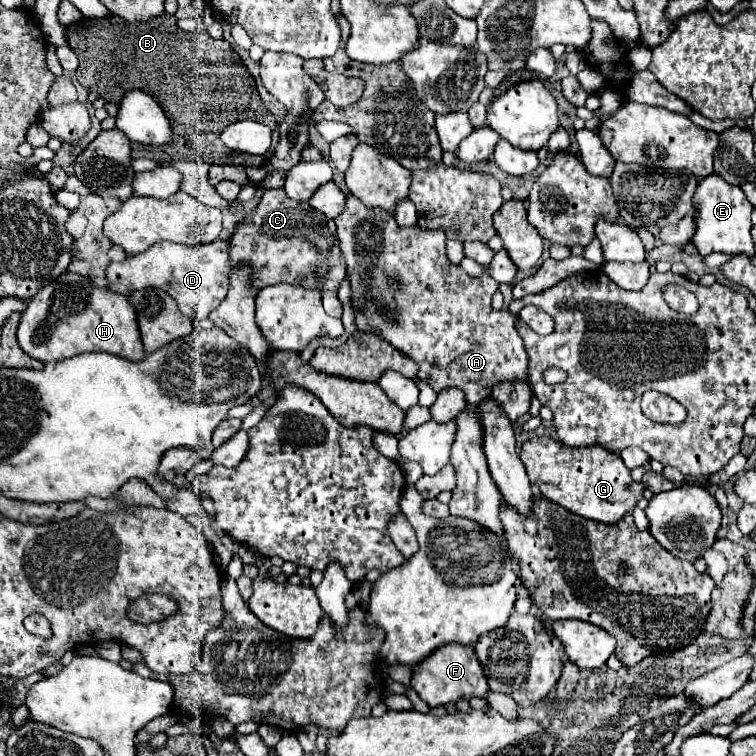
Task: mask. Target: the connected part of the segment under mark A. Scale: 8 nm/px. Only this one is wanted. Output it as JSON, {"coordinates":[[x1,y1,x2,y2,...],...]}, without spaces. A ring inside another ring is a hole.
{"coordinates":[[347,194,347,206,335,224,341,252,347,260,357,328,381,334,395,348,411,356,419,364,419,380,435,392,447,386,461,388,469,404,489,398,493,384,501,380,527,380,527,352,515,330,515,316,507,310,493,310,491,306,497,282,487,274,487,268,483,268,481,276,469,276,459,264,453,264,445,248,449,240,445,230,427,230,419,224,399,226,391,214,363,206,353,194],[373,298,379,298,381,304,369,306,367,302]]}

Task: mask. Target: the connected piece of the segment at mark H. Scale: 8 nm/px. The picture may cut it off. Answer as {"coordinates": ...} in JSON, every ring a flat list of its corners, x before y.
{"coordinates":[[65,272,29,300,21,314,17,340,25,354,41,362,59,362,83,352,109,352,135,362,145,356,129,298,109,288,95,288,91,278,73,272]]}

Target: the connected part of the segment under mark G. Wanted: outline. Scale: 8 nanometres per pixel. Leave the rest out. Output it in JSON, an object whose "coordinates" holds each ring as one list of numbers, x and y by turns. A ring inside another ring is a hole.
{"coordinates":[[535,436,523,444,519,456,525,464,531,484,539,488,541,496,549,498,551,502,557,502,559,506,583,518,615,524,643,498,643,484,631,478,619,454,599,444,571,448,549,436]]}

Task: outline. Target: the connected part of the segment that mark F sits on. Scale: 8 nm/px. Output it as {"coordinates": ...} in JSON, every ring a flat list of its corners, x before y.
{"coordinates":[[439,646,439,650,431,654,431,658,423,660,423,666,415,666,411,676,411,688,431,708,445,706,449,702,455,702,457,698,469,700,489,690,487,680,483,678,483,668,479,666,479,660,475,658,473,646]]}

